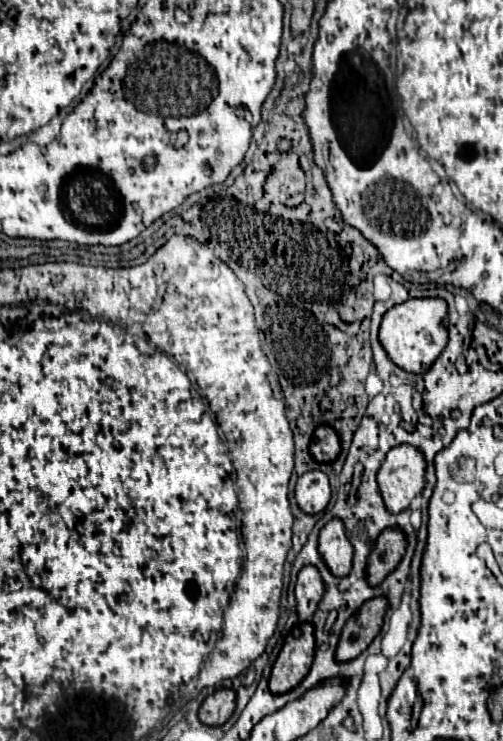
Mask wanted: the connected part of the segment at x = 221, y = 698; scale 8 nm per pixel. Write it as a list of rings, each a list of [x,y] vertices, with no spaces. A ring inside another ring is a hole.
[[[218,689],[204,699],[198,711],[198,719],[204,725],[224,725],[234,713],[236,695],[232,689]]]

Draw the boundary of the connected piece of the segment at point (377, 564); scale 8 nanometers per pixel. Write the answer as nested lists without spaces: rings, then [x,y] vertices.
[[[386,529],[380,533],[374,549],[370,551],[366,565],[366,581],[370,585],[380,585],[386,575],[400,563],[406,549],[406,537],[400,529]]]

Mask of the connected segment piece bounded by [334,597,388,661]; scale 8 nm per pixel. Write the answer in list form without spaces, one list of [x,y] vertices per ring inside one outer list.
[[[374,597],[366,601],[358,613],[354,613],[340,635],[336,655],[338,661],[352,661],[356,659],[380,633],[384,613],[388,609],[388,603],[384,597]]]

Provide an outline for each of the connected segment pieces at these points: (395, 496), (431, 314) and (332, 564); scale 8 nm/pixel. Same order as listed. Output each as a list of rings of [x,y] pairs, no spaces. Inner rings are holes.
[[[398,445],[386,455],[376,479],[384,505],[390,513],[408,509],[410,501],[422,493],[424,469],[424,457],[412,445]]]
[[[440,297],[408,299],[386,311],[380,323],[378,337],[392,363],[408,373],[426,373],[448,343],[448,331],[442,327],[442,319],[446,317],[446,313],[446,301]]]
[[[340,519],[328,521],[320,531],[318,553],[326,561],[326,567],[330,569],[330,573],[334,573],[334,577],[346,577],[346,573],[350,573],[354,549],[344,533]]]

